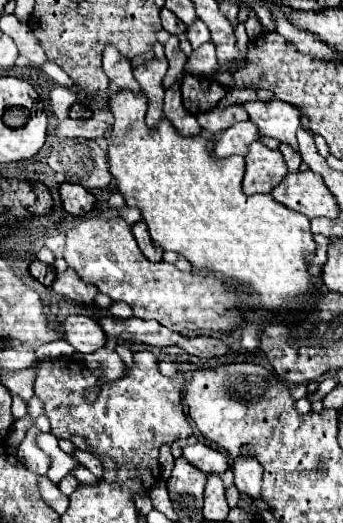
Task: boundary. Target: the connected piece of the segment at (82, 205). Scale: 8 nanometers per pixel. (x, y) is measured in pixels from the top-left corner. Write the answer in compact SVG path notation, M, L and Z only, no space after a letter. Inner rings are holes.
M70 182L60 184L60 200L62 208L72 216L84 216L94 208L94 196L86 192L80 184L70 184Z

